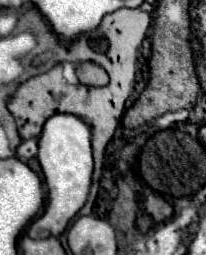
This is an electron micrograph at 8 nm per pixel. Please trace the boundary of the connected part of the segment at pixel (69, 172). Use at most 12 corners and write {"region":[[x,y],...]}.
{"region":[[66,112],[38,138],[48,204],[30,238],[60,236],[86,204],[92,128]]}

